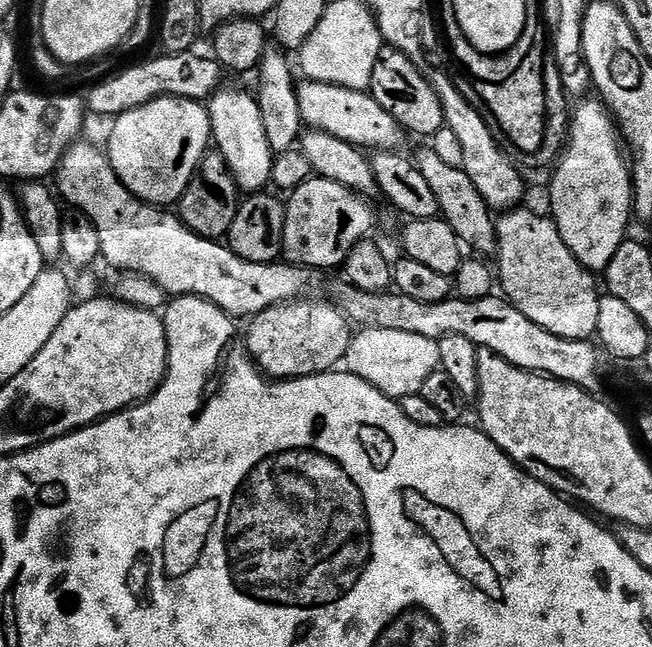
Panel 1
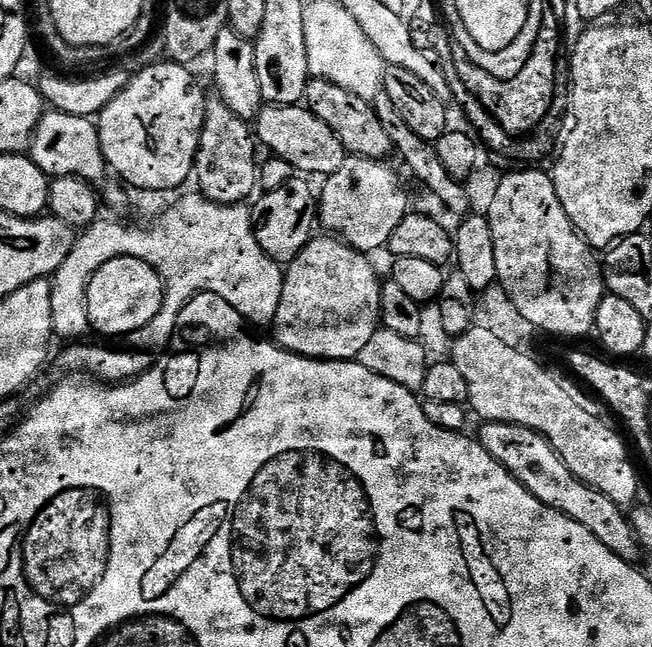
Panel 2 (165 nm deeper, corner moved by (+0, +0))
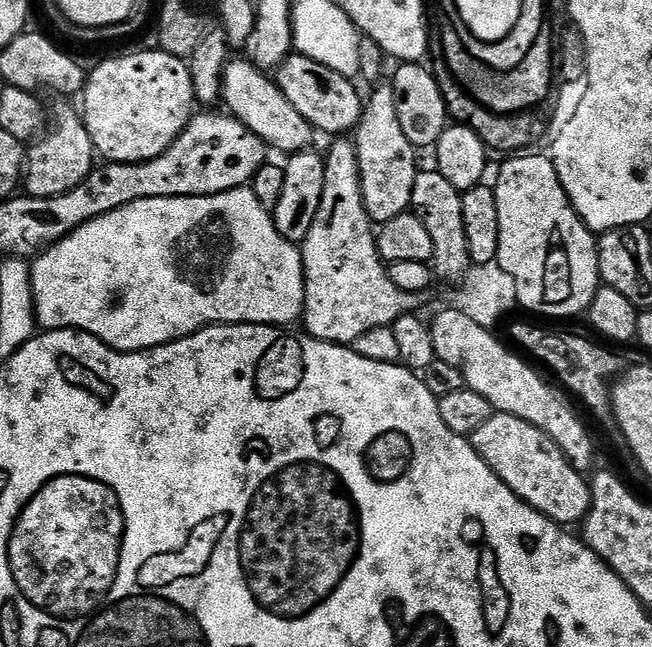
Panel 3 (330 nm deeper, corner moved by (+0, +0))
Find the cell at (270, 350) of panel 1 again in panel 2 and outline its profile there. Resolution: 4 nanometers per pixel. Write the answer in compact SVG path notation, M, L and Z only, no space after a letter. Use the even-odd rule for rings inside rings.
M332 234L313 235L308 241L307 246L291 262L287 265L284 273L284 285L282 286L282 296L278 302L276 316L273 318L270 325L271 335L274 337L275 343L280 347L285 348L287 352L293 352L299 356L309 356L312 360L356 360L364 352L364 347L367 349L371 345L374 334L381 327L380 322L380 285L381 277L376 277L376 268L371 264L369 257L365 253L360 252L356 248L345 244L343 240Z

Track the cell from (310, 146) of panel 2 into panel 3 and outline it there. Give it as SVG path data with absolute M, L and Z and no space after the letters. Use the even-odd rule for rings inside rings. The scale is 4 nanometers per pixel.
M229 59L224 66L224 78L222 81L222 104L231 115L245 124L251 132L258 134L269 149L276 148L283 154L295 154L306 152L313 147L312 136L314 129L294 106L290 106L290 98L282 94L280 85L265 69L257 68L251 59Z

